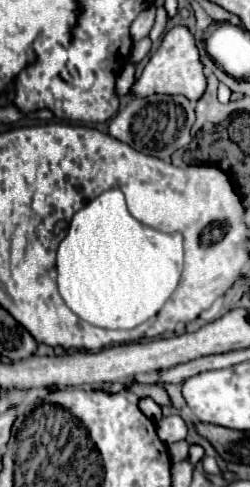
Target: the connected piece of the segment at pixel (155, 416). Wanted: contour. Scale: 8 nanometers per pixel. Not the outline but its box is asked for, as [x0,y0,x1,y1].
[137,397,161,421]

